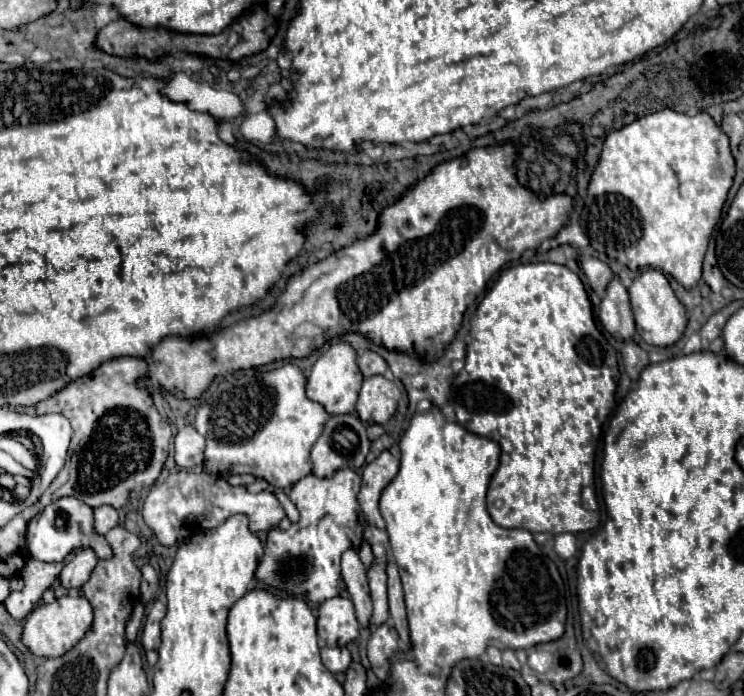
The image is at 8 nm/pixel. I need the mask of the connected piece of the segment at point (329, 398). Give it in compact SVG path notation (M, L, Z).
M337 342L311 368L311 374L307 378L307 398L319 402L331 416L351 414L357 404L361 382L363 376L355 364L355 350L347 342Z

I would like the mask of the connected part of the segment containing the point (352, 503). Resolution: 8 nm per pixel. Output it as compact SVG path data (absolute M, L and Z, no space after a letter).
M341 470L329 480L321 480L313 474L293 484L289 498L299 510L299 522L287 530L273 528L265 538L265 550L259 558L255 578L263 582L271 592L285 594L277 598L303 598L319 604L321 600L339 596L345 590L341 578L341 554L349 548L361 546L363 526L361 506L357 494L361 488L361 476L355 470Z

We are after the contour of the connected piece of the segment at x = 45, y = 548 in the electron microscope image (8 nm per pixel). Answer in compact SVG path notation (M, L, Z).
M59 498L51 502L43 512L31 518L27 526L27 552L31 558L41 560L41 562L61 562L73 548L93 548L95 554L101 560L113 558L113 550L105 536L99 536L93 532L93 508L89 508L85 502L77 498Z

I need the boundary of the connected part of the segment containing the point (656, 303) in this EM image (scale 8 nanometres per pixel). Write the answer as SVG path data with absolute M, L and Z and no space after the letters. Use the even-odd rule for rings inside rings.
M649 268L643 274L639 274L633 280L633 284L629 286L629 300L631 300L631 310L635 316L637 332L647 344L651 344L651 346L673 346L683 336L685 326L687 326L687 310L677 300L667 278L659 270Z

